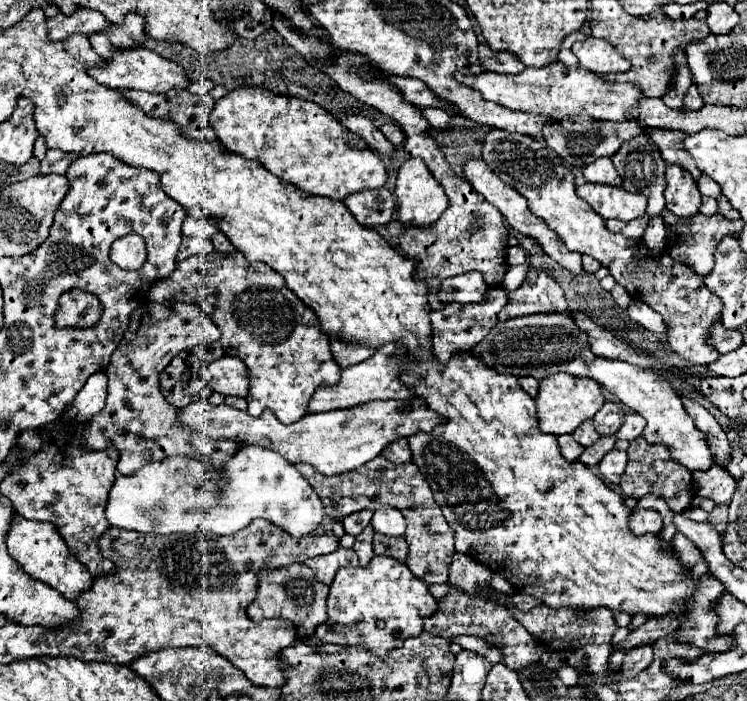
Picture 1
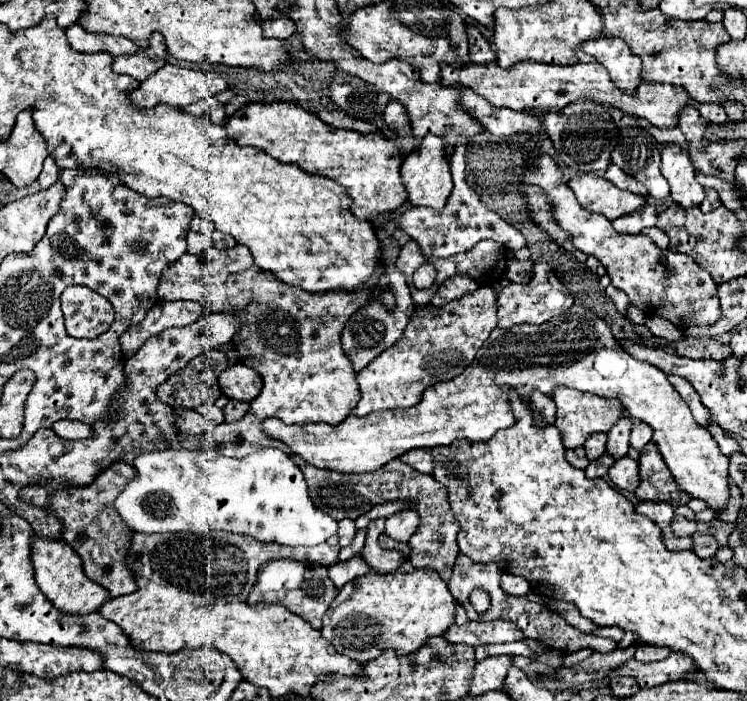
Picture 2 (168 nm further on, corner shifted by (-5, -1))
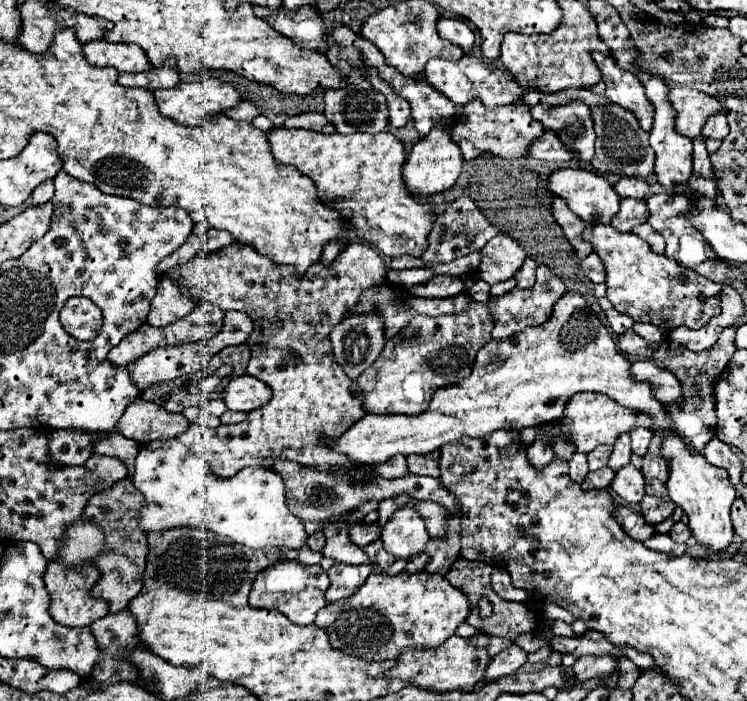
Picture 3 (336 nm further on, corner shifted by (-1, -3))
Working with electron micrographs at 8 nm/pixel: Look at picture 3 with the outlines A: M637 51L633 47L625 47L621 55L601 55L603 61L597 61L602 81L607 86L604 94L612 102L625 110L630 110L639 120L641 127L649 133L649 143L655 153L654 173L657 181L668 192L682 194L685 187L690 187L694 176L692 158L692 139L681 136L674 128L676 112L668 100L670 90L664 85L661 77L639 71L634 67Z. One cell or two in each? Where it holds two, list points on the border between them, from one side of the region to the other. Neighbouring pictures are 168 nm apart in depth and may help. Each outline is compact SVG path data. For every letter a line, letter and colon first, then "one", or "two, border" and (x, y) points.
A: two, border (615, 57), (622, 67), (627, 68), (638, 78), (653, 107), (652, 125), (648, 132)

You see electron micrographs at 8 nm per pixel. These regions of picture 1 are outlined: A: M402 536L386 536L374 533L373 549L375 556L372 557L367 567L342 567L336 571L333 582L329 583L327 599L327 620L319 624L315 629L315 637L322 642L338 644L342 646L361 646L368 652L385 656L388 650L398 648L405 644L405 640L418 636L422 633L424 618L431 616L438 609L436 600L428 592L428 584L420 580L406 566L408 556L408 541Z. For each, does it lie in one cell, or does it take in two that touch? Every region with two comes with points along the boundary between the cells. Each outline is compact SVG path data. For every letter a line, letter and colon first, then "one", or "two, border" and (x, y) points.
A: two, border (375, 555), (389, 555), (405, 563)

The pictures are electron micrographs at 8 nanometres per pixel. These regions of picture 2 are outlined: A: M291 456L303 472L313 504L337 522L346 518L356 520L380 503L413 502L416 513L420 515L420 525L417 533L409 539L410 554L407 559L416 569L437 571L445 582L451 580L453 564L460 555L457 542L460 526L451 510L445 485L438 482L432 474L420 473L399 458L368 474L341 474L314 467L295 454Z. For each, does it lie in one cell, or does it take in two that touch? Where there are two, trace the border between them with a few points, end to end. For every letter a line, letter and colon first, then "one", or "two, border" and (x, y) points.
A: one

